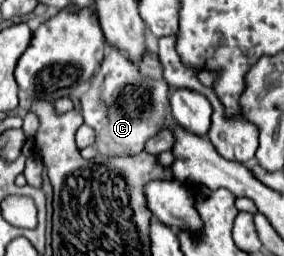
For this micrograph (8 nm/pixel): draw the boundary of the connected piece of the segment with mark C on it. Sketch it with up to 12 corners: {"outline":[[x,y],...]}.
{"outline":[[109,48],[79,98],[97,152],[143,152],[167,116],[165,80]]}

